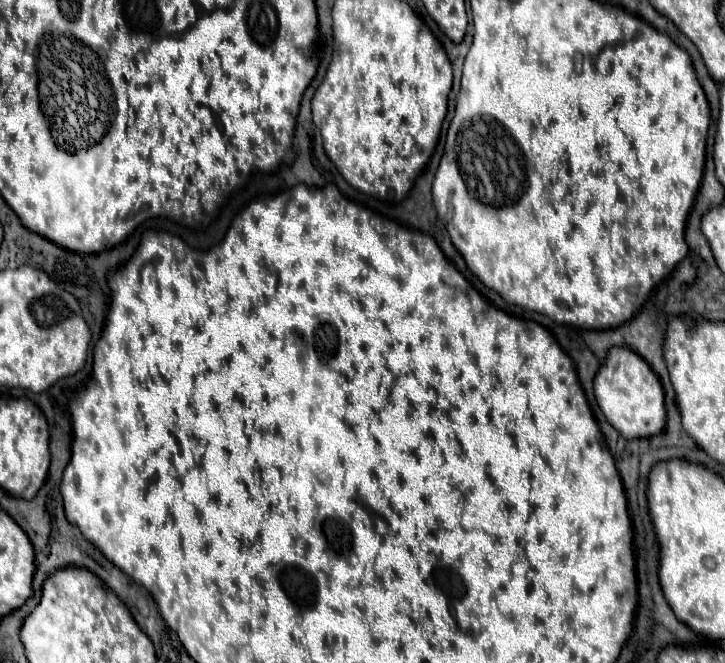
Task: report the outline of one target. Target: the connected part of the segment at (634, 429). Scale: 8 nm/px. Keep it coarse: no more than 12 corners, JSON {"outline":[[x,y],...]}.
{"outline":[[612,347],[594,377],[596,401],[626,439],[666,425],[650,365]]}

